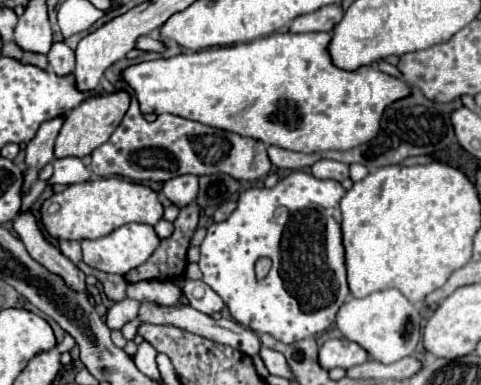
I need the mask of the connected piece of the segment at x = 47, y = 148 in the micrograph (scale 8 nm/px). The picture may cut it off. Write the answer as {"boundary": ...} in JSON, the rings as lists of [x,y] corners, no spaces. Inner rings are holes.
{"boundary":[[[65,115],[61,117],[53,117],[49,121],[43,121],[37,135],[27,143],[27,157],[25,157],[25,163],[27,163],[27,171],[25,171],[25,187],[37,179],[37,173],[41,171],[43,165],[51,163],[55,159],[55,153],[53,153],[53,147],[55,147],[55,139],[61,131],[61,125],[65,121]]]}

